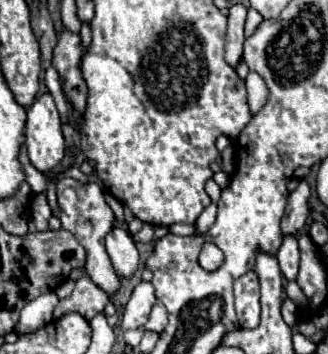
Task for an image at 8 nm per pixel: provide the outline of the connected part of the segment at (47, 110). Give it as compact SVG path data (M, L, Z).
M50 93L38 97L28 109L26 147L32 165L40 173L50 173L64 159L62 123Z

